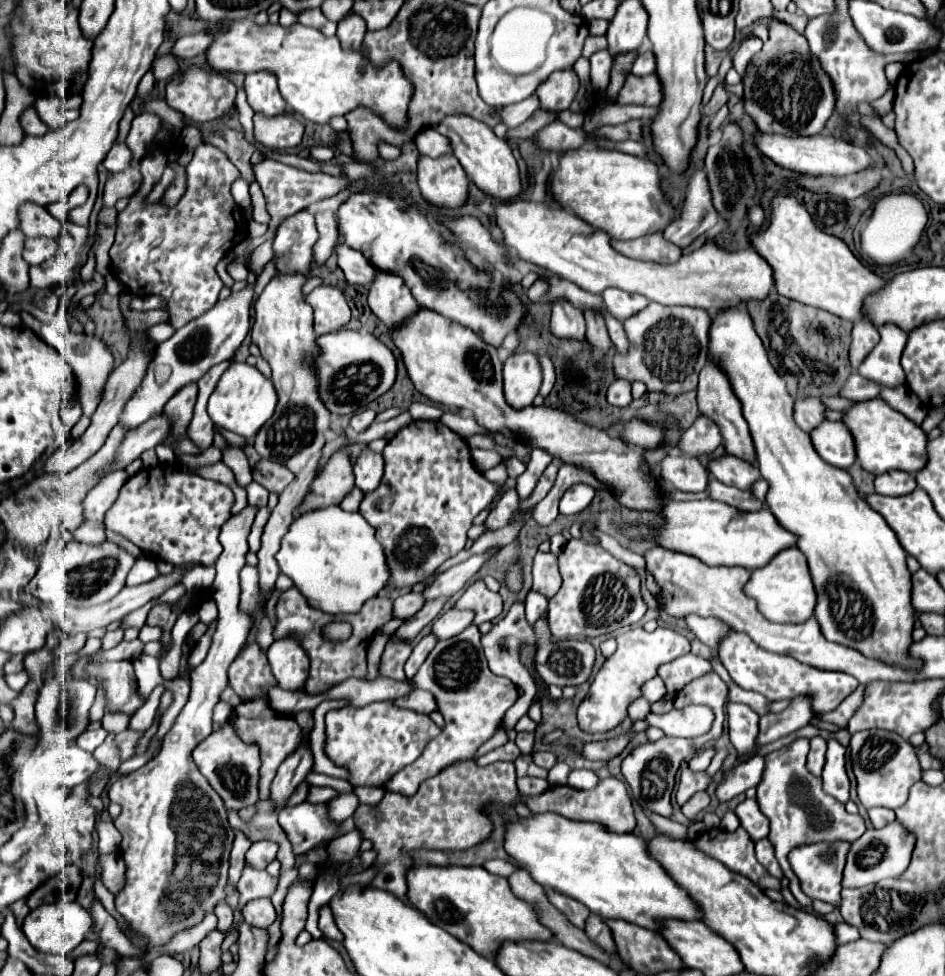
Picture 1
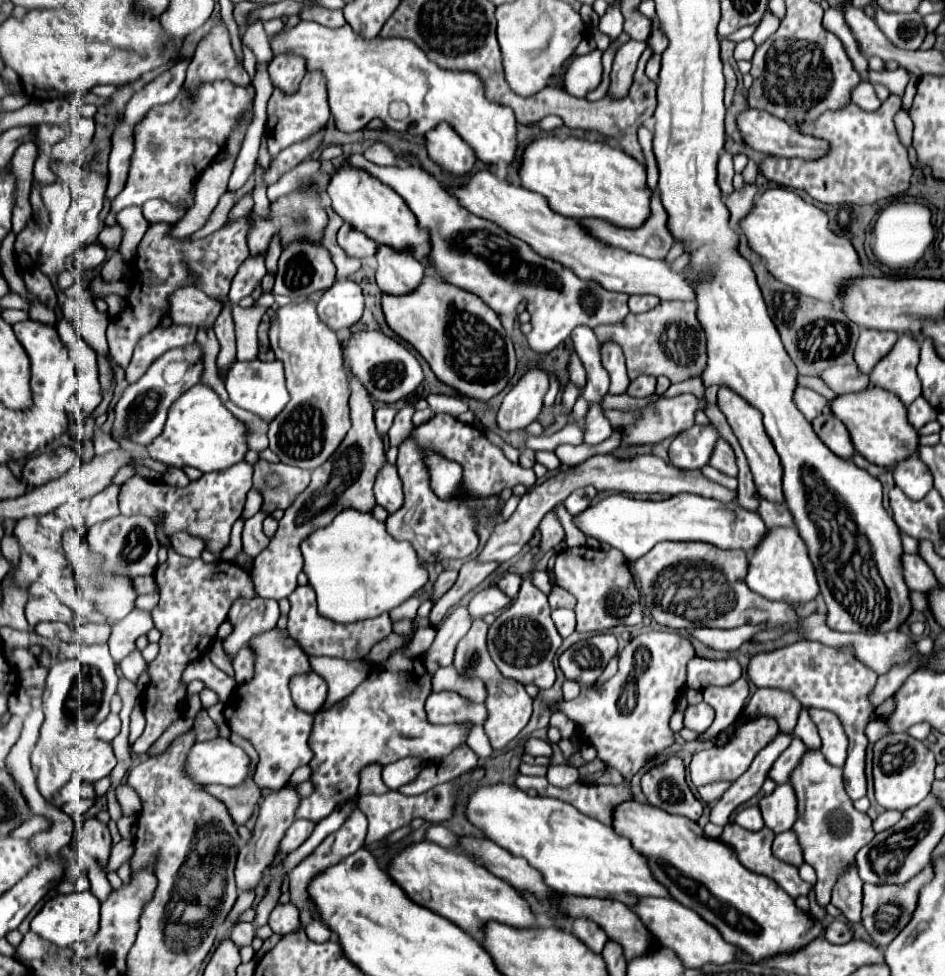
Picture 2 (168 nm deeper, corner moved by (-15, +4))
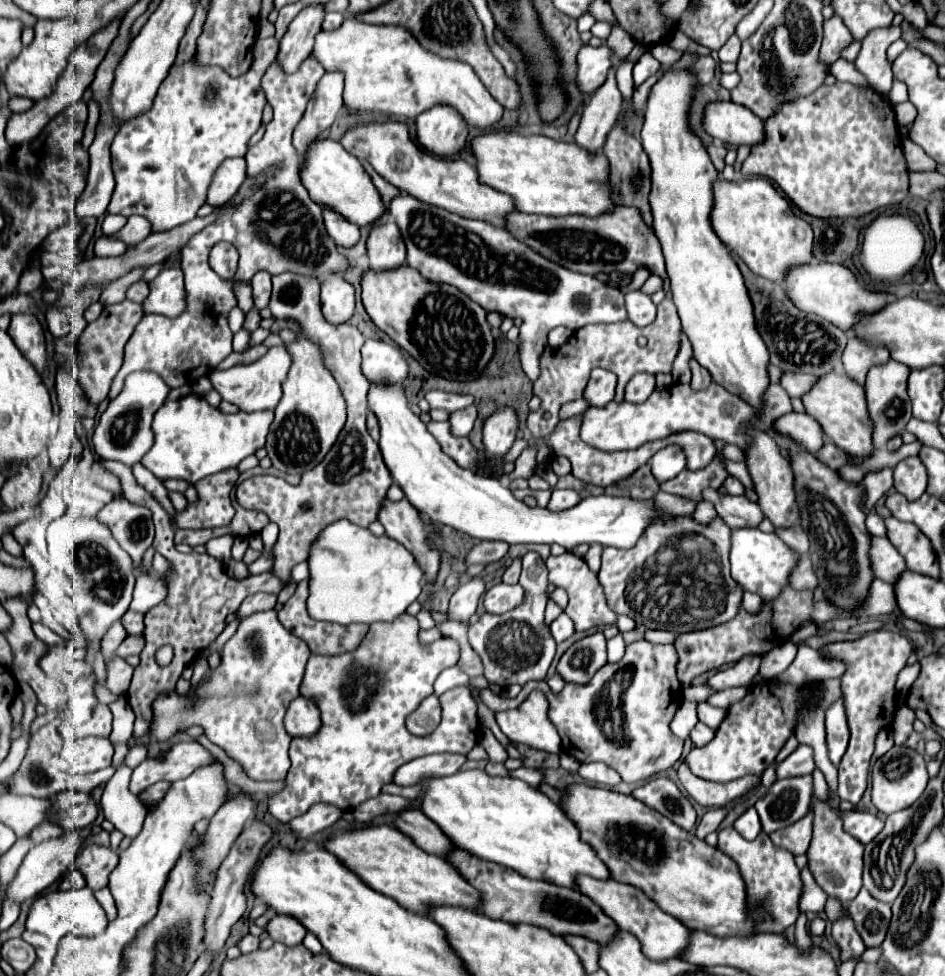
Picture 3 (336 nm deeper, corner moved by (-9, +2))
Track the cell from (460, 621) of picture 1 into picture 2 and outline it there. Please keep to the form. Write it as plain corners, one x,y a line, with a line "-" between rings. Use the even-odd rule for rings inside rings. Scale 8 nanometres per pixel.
491,584
485,590
477,592
471,602
469,602
469,612
473,618
483,618
485,614
497,614
501,612
505,606
509,606
513,600
499,590
499,586

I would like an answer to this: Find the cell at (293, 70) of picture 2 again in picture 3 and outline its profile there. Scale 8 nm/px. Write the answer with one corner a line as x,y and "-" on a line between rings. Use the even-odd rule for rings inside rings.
319,4
303,8
295,20
289,24
285,36
279,42
277,64
285,74
297,72
303,60
313,50
313,38
321,30
323,22
323,8

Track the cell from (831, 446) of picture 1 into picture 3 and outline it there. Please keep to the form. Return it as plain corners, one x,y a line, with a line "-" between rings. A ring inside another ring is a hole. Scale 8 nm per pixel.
791,412
787,416
781,416
777,418
775,428
781,434
791,436
809,452
819,452
825,444
825,434
821,432
821,424
817,424
817,420
813,420
809,414

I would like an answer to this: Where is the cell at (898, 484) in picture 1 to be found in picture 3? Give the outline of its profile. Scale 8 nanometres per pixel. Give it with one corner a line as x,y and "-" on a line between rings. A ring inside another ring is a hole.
917,456
905,458
895,466
895,490
907,500
917,500
927,488
927,472

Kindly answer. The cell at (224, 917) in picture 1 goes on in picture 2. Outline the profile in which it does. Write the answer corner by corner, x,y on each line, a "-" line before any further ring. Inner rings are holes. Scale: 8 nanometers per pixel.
237,922
233,928
231,928
231,940
237,944
237,946
251,946
255,938
255,928
253,924
249,922

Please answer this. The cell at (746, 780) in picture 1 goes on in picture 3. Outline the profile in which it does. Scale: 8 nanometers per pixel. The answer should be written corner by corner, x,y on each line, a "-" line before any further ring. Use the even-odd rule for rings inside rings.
799,744
793,754
789,754
783,762
775,764
777,778
789,778
789,776
803,776
811,774
815,770
813,762
813,750
805,744

